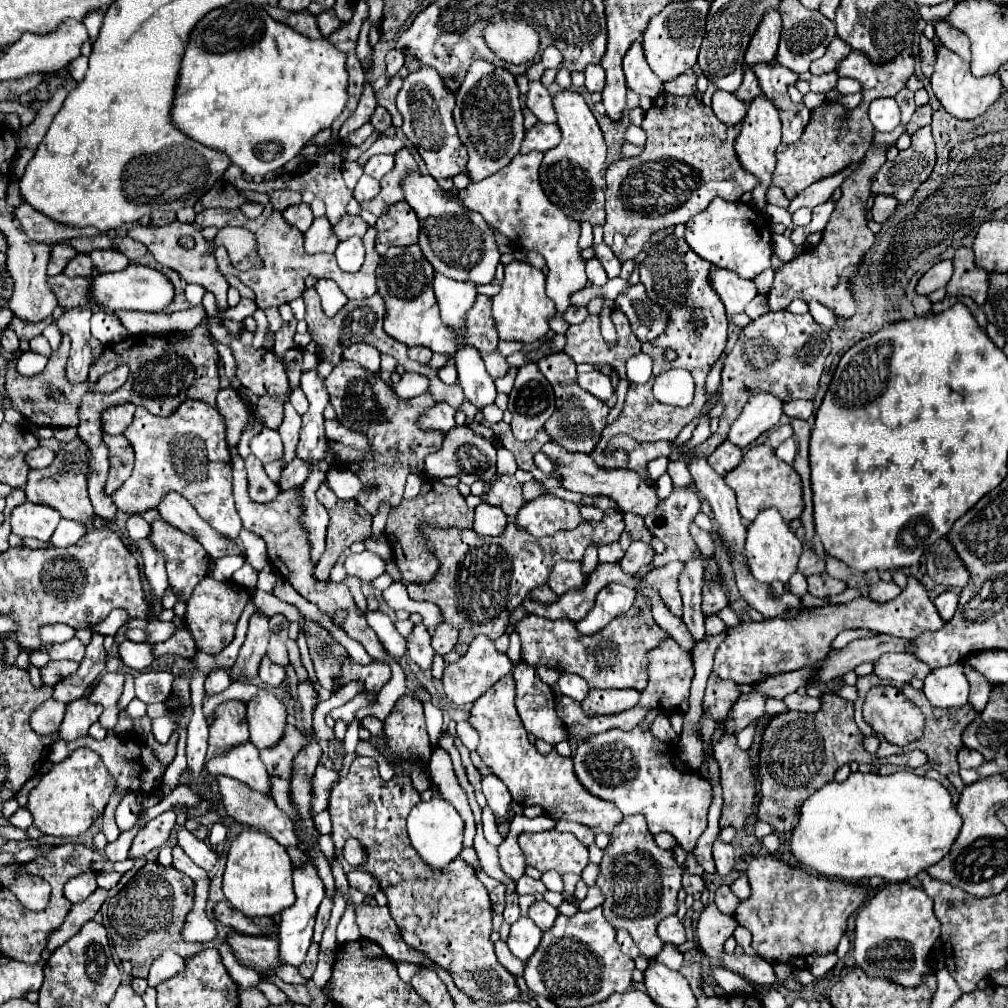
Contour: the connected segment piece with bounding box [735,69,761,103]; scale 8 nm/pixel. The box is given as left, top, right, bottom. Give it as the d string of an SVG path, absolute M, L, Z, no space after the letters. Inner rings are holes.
M747 69L745 71L745 79L743 79L743 85L739 87L739 91L735 93L741 101L751 101L751 99L755 99L757 95L761 95L761 87L759 87L759 81L757 81L757 77L755 77L755 73L751 71L751 69Z

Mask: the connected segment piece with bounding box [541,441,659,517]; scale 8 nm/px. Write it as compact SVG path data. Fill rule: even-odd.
M553 441L543 445L541 453L545 453L557 465L555 471L559 475L559 485L563 489L567 489L567 491L575 491L575 493L581 493L581 495L607 495L617 503L619 511L635 513L635 515L641 515L641 517L655 511L655 507L659 505L657 487L645 483L635 471L603 469L603 467L595 465L595 461L589 455L585 455L585 453L567 453L565 449L559 449L559 445L555 445Z

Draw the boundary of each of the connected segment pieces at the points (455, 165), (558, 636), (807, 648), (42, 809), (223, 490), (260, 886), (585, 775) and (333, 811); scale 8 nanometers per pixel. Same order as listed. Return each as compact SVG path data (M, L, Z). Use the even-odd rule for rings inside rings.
M419 69L403 79L403 89L397 95L397 109L403 115L401 129L419 151L429 175L435 179L467 173L467 149L463 147L453 123L453 107L455 97L443 89L435 69Z
M639 591L633 607L623 617L617 617L613 623L593 635L579 633L571 619L551 621L537 615L523 617L519 623L515 623L515 631L521 639L521 655L531 667L549 665L557 671L575 673L583 677L591 689L634 688L639 691L643 691L648 683L646 653L659 645L663 637L667 637L667 633L653 620L651 607Z
M907 577L907 587L899 597L877 603L871 597L863 595L849 603L841 605L823 605L813 609L799 611L793 619L765 619L761 623L741 621L737 627L725 629L725 639L719 643L715 651L713 673L721 679L731 679L735 683L759 683L771 675L803 669L807 665L815 665L815 661L823 661L831 649L831 641L843 629L867 629L875 633L887 633L903 639L917 639L927 631L939 631L945 621L939 617L933 601L929 599L925 587L917 577Z
M75 749L65 761L55 763L53 769L41 777L39 785L29 793L27 809L33 815L33 825L51 837L77 837L85 833L91 823L103 815L103 809L115 789L115 779L91 749Z
M189 399L189 401L183 401L171 417L155 417L147 409L137 407L133 423L123 431L123 435L135 451L135 469L133 469L131 477L111 495L117 509L121 509L129 515L137 515L137 513L155 509L163 495L175 491L175 493L183 495L215 531L219 531L221 535L231 537L231 539L235 539L239 535L241 521L235 511L233 491L231 491L231 455L229 455L229 447L225 441L223 417L219 415L219 411L215 407L211 407L203 401Z
M245 829L235 837L227 851L227 865L223 873L223 893L231 905L247 917L271 917L295 903L291 859L273 837L257 829Z
M635 725L631 731L609 729L591 735L577 747L573 765L579 783L591 795L615 803L623 815L641 813L653 835L667 831L685 851L691 851L707 829L711 785L679 759L675 745L659 741L649 729Z
M369 757L355 759L349 767L349 775L343 779L337 779L331 787L331 793L329 793L329 809L327 811L329 811L331 821L333 821L331 837L333 837L335 853L337 853L341 867L345 871L353 869L343 857L343 847L345 847L347 839L357 839L363 845L363 849L367 851L367 861L363 865L359 865L359 869L369 871L371 875L375 875L379 879L379 885L389 899L391 917L397 921L401 937L409 947L423 953L435 965L445 969L453 977L459 991L469 995L473 1001L503 1003L503 1001L519 999L521 991L515 985L515 977L497 961L495 951L493 951L493 943L489 941L491 927L493 927L491 925L491 919L493 919L491 901L489 901L487 889L475 877L475 871L471 869L471 865L465 863L461 857L457 857L455 861L451 861L443 869L431 869L415 853L415 849L409 841L409 835L407 835L405 819L407 819L407 813L411 811L411 807L417 805L419 801L421 801L421 797L419 797L417 789L413 787L409 775L399 773L391 781L383 781L379 777L377 763L373 759L369 759Z

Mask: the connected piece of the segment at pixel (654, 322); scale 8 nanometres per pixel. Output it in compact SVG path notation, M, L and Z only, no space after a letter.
M641 283L621 291L615 307L627 315L639 341L651 341L667 327L667 313L645 295Z

